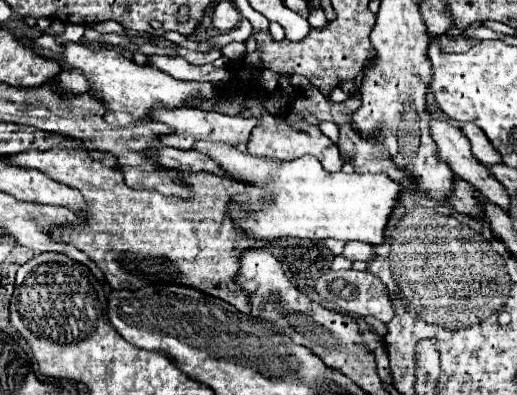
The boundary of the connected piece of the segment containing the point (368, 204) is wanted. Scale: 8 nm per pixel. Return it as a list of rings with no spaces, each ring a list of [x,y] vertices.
[[[198,140],[194,150],[214,158],[230,176],[252,180],[254,186],[268,190],[274,200],[266,202],[266,208],[260,212],[244,216],[238,204],[230,204],[232,212],[236,214],[234,224],[240,224],[246,234],[262,240],[296,236],[310,240],[358,240],[378,246],[384,244],[384,228],[402,194],[402,184],[386,174],[326,172],[314,156],[302,156],[292,162],[278,162],[242,154],[230,144],[210,144],[206,140]]]

